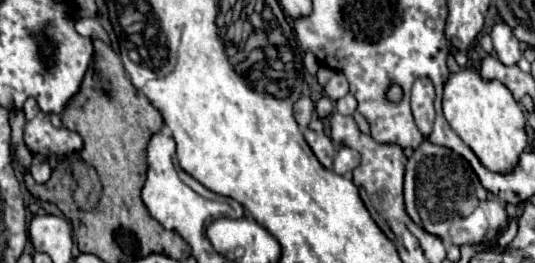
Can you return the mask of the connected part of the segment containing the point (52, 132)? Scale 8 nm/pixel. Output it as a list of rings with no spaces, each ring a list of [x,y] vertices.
[[[33,97],[24,102],[23,112],[26,114],[24,142],[32,152],[56,152],[64,156],[82,148],[82,138],[68,128],[54,128]]]

